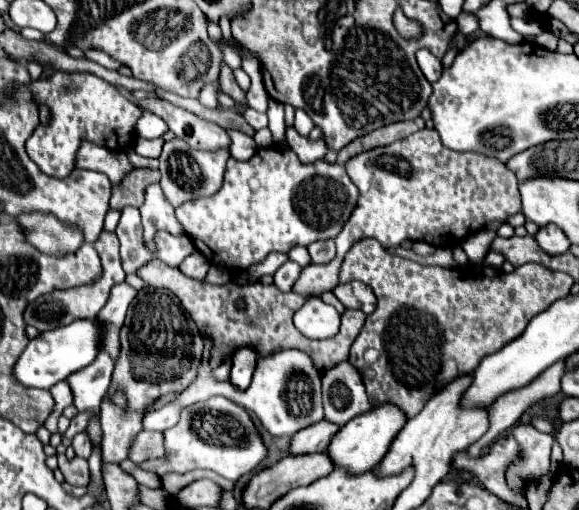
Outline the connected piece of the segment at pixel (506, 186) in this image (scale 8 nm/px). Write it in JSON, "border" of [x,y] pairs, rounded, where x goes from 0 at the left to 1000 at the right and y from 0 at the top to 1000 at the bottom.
{"border":[[[732,251],[670,286],[622,298],[598,314],[594,329],[622,384],[594,451],[580,463],[580,506],[566,518],[532,518],[508,553],[504,573],[525,584],[580,565],[594,498],[618,471],[649,467],[667,486],[684,486],[698,471],[784,486],[843,435],[874,431],[898,408],[895,353],[870,318],[829,298],[774,294],[750,251]]]}

